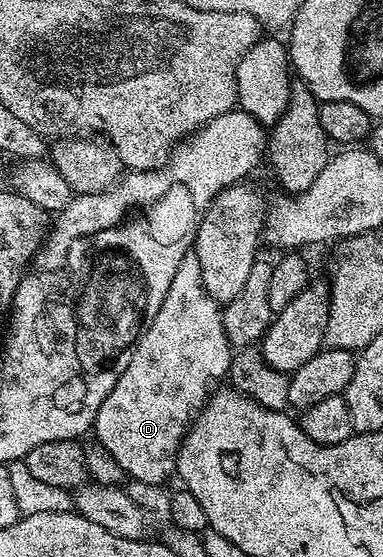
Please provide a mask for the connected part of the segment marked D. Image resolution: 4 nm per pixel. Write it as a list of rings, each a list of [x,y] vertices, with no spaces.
[[[188,253],[181,265],[177,265],[177,273],[173,273],[169,293],[165,293],[165,301],[161,301],[157,317],[153,317],[146,333],[137,341],[133,357],[129,357],[129,365],[125,365],[125,373],[121,373],[117,385],[113,385],[109,397],[105,397],[105,401],[101,401],[101,409],[97,409],[94,442],[103,446],[109,457],[121,465],[124,476],[134,482],[166,484],[166,479],[176,474],[175,457],[187,435],[187,428],[207,403],[216,386],[214,383],[225,378],[230,367],[233,367],[233,348],[223,328],[220,304],[207,296],[197,257]]]

